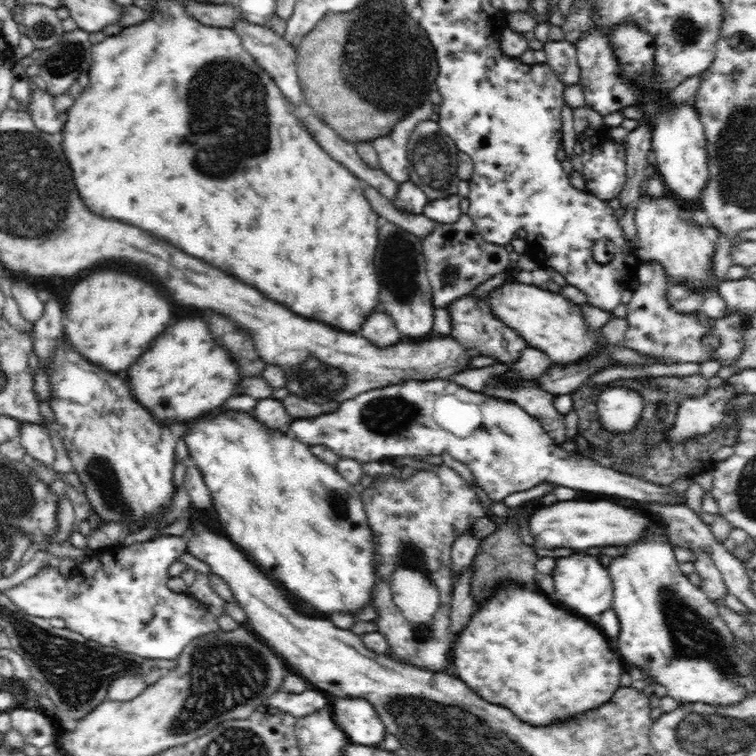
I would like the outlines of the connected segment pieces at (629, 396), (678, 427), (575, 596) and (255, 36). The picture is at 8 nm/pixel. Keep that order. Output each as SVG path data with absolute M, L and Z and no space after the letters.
M612 387L602 398L600 423L614 434L628 434L635 429L642 414L643 400L633 390Z
M725 382L722 386L708 389L702 396L686 397L677 408L674 424L665 432L666 441L671 445L688 444L694 439L712 432L726 418L728 400L737 396L734 387Z
M572 554L566 558L558 558L556 570L554 570L554 586L556 592L560 594L558 600L572 612L580 616L590 616L590 614L600 615L601 612L612 607L614 586L608 568L600 564L598 558L588 556L588 554Z
M236 20L231 28L236 31L236 35L240 35L242 47L256 59L256 62L262 68L266 69L266 72L269 72L282 93L284 93L284 96L291 103L307 108L307 104L303 102L303 90L300 87L300 79L298 79L296 48L292 47L284 36L279 36L274 30L270 29L269 25L254 24L246 20Z

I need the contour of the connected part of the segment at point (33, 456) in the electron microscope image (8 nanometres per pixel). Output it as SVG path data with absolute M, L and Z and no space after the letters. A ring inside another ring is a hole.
M20 421L18 435L18 441L26 449L27 458L32 461L36 460L51 469L51 465L56 460L56 450L54 450L51 439L42 425Z

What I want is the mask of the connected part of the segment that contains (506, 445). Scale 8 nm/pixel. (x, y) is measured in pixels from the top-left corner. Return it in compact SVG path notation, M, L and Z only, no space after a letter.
M449 379L409 380L362 392L339 403L338 410L334 412L320 413L312 418L291 419L289 430L297 440L309 447L324 445L332 449L339 458L352 458L360 464L370 461L386 462L397 456L416 459L426 455L441 456L441 453L446 451L452 458L469 467L476 484L492 501L502 502L505 496L513 492L522 492L542 482L551 482L557 486L568 486L578 492L612 496L627 503L628 500L634 500L658 504L686 504L685 497L674 495L670 485L662 486L644 481L642 477L634 477L610 467L604 468L605 463L566 452L566 449L558 446L546 433L540 421L530 416L521 406L509 400L492 398L484 392L470 392Z

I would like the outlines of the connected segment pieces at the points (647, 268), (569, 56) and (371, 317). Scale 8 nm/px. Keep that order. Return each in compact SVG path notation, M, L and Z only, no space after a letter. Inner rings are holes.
M644 261L637 266L637 284L633 290L632 300L627 304L628 328L621 345L639 352L644 356L655 358L659 362L706 362L720 360L721 364L734 364L744 348L742 326L746 323L740 313L726 313L722 318L710 319L703 312L681 313L676 311L667 300L668 287L672 283L660 263ZM706 333L720 336L720 346L711 352L699 349L700 339Z
M567 40L547 41L543 44L545 63L552 68L557 77L567 85L578 85L580 65L578 64L577 48Z
M378 308L378 312L370 313L361 324L359 332L362 336L366 336L370 342L374 342L376 346L390 346L396 344L402 336L390 315Z

